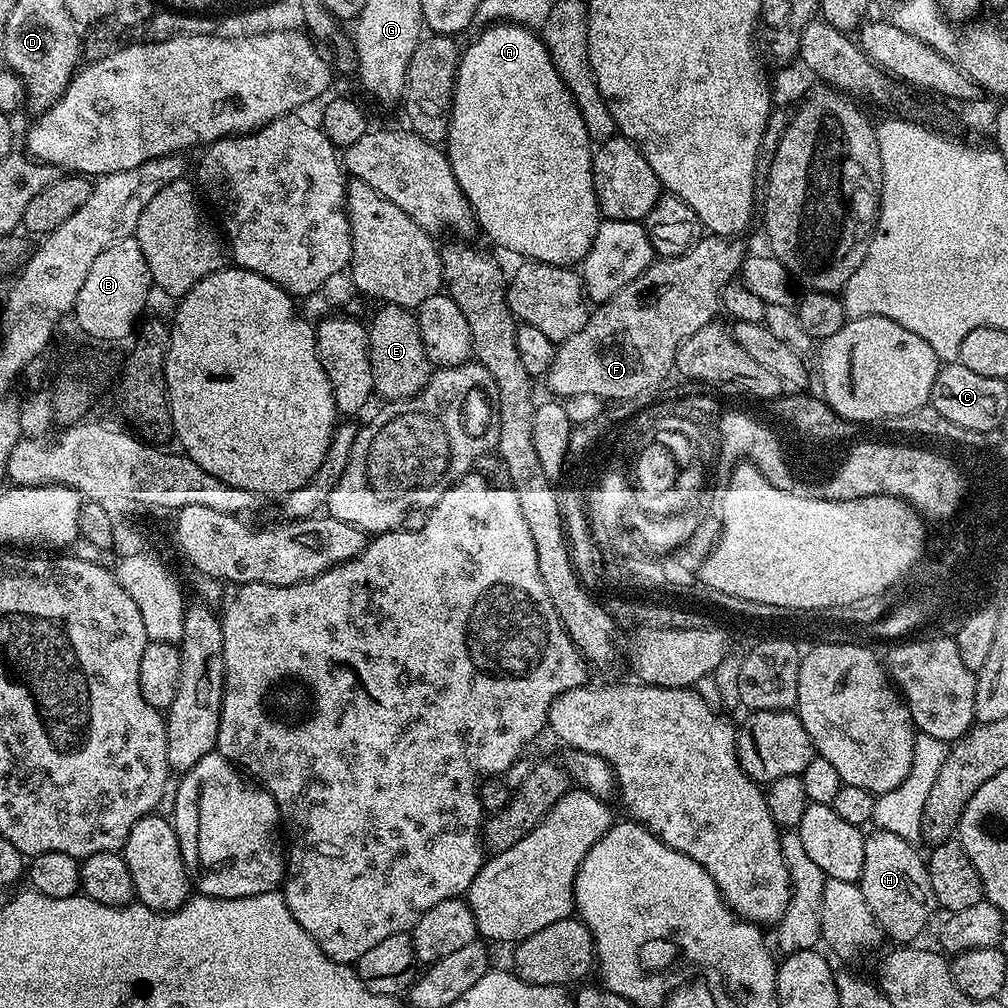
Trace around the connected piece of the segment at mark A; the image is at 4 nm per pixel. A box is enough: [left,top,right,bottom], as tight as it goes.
[446,22,602,266]

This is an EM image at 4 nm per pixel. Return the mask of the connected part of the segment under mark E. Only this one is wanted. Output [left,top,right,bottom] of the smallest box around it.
[367,304,434,402]

